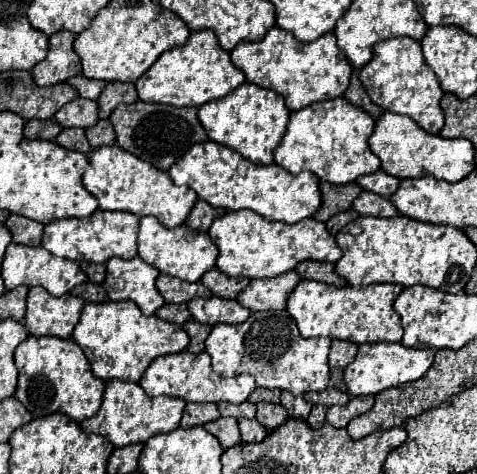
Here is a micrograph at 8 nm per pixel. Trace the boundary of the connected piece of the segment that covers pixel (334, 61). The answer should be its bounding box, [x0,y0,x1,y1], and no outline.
[230,26,354,112]

